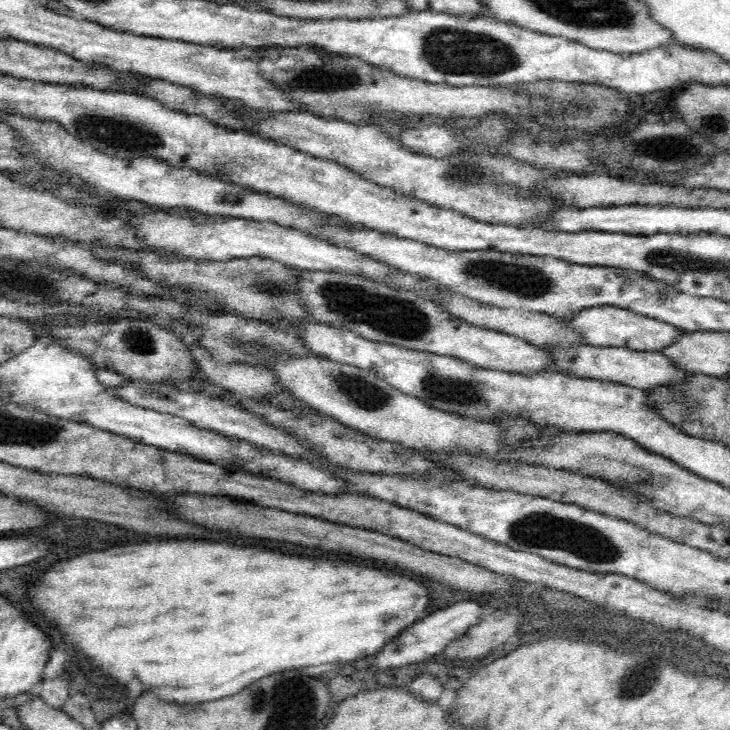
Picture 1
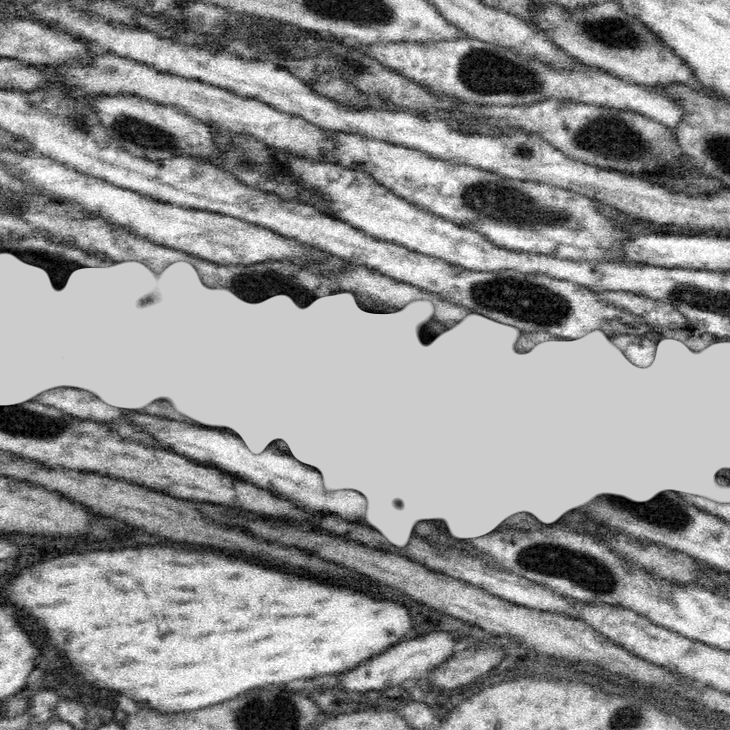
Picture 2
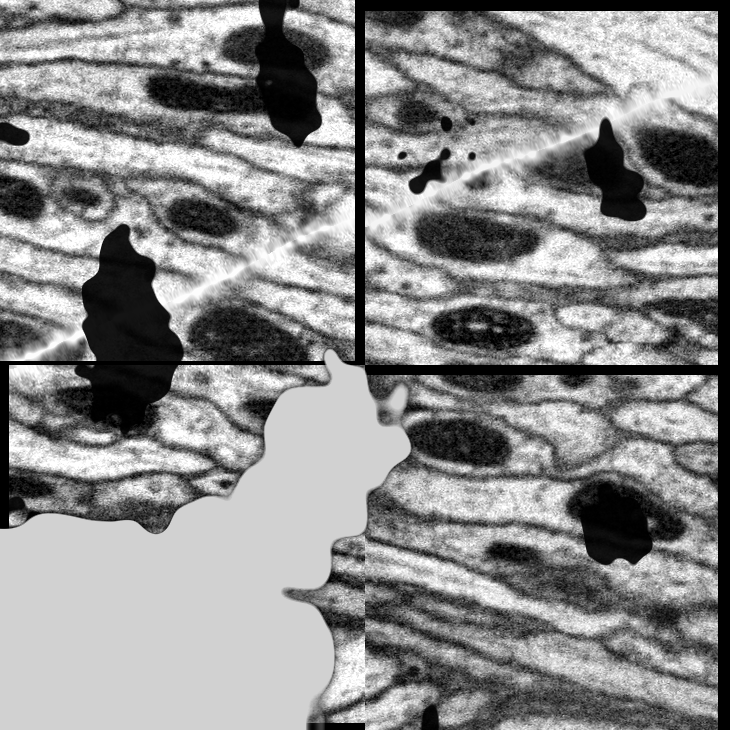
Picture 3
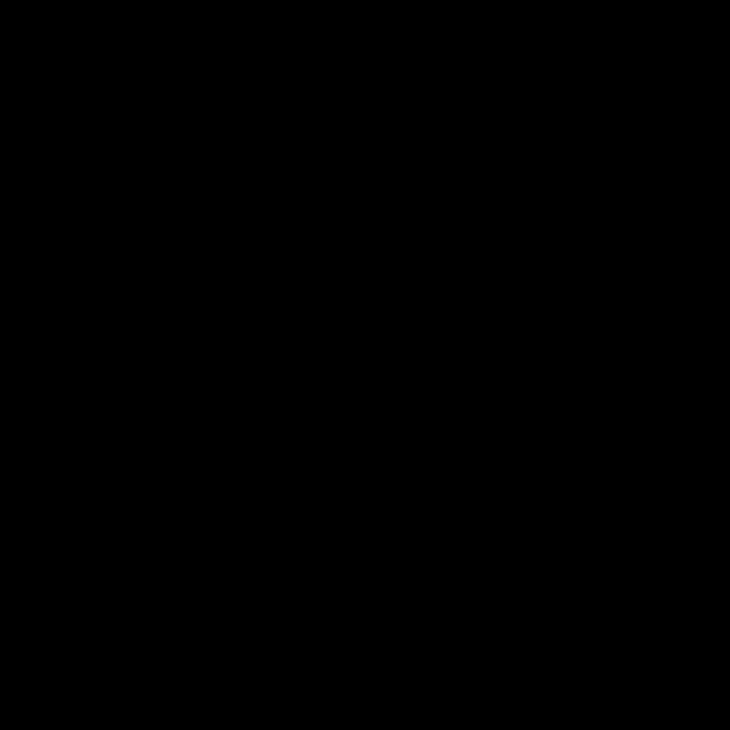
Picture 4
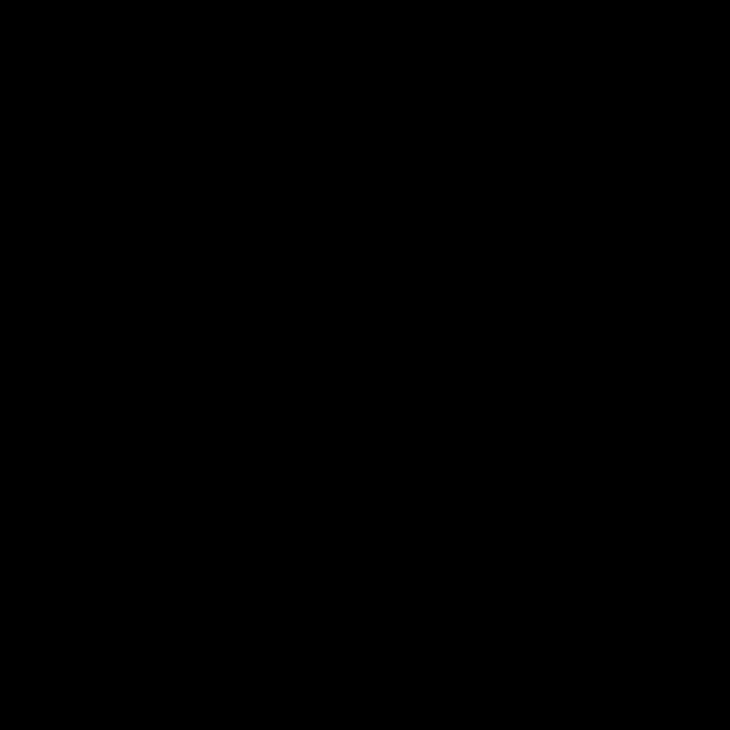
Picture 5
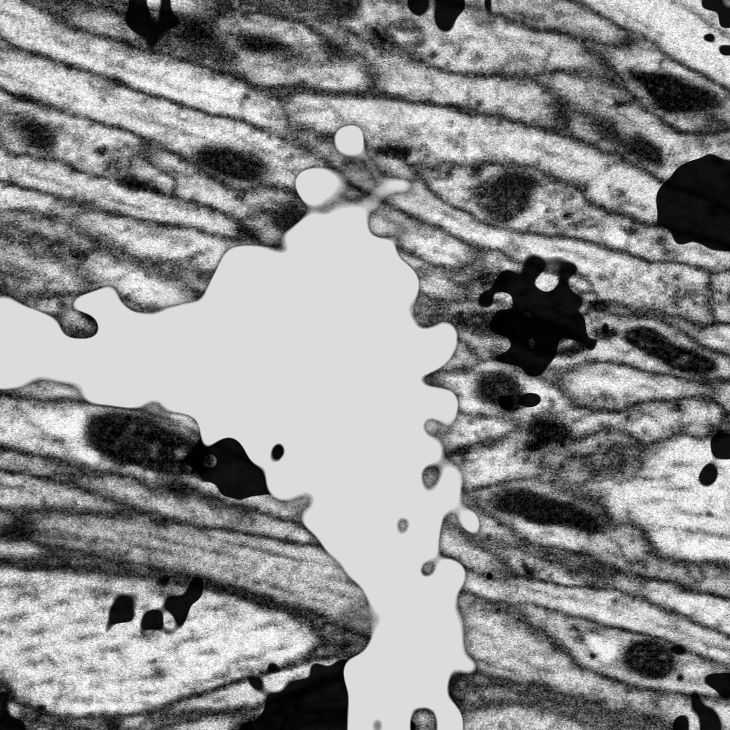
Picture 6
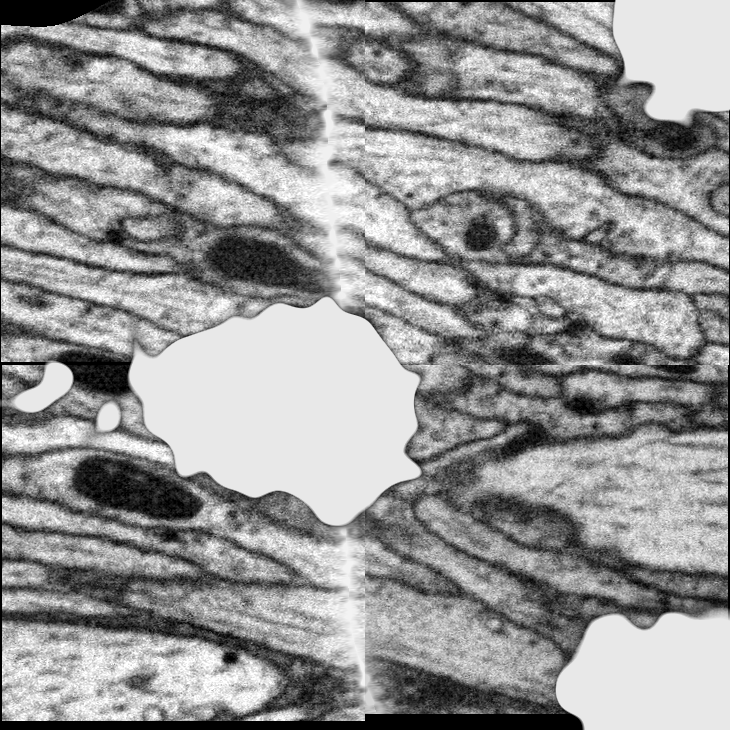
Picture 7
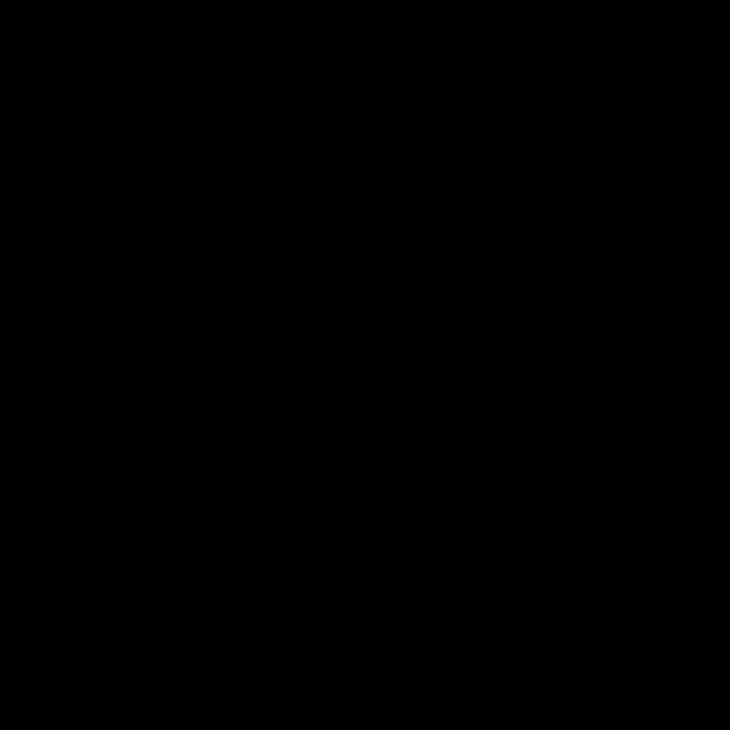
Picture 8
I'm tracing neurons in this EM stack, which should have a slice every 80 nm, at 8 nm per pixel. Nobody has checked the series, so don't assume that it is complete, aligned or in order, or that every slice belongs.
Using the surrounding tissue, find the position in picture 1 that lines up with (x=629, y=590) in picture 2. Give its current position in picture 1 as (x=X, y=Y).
(x=627, y=558)

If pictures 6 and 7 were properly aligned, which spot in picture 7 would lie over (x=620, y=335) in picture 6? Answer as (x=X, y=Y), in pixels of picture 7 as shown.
(x=598, y=356)

